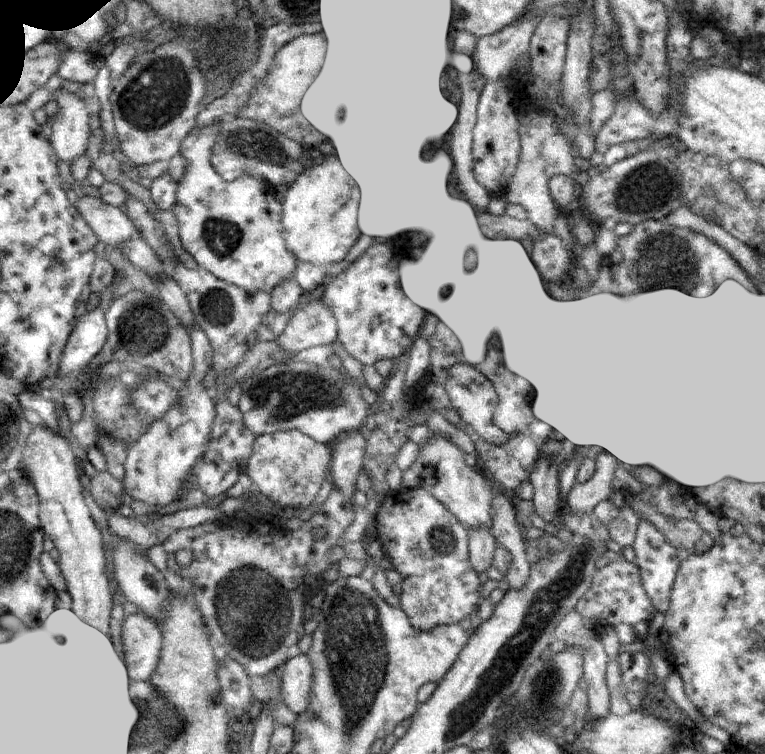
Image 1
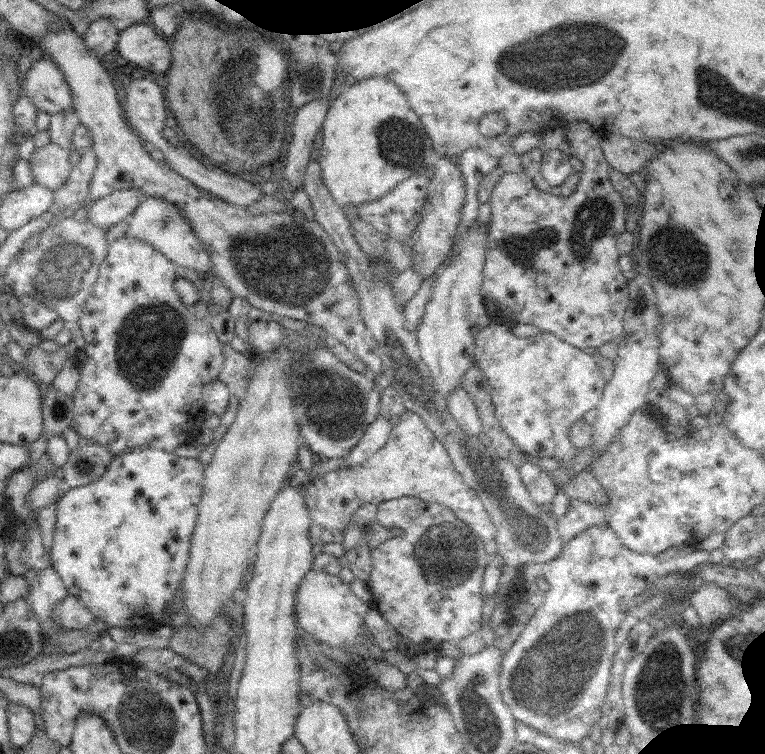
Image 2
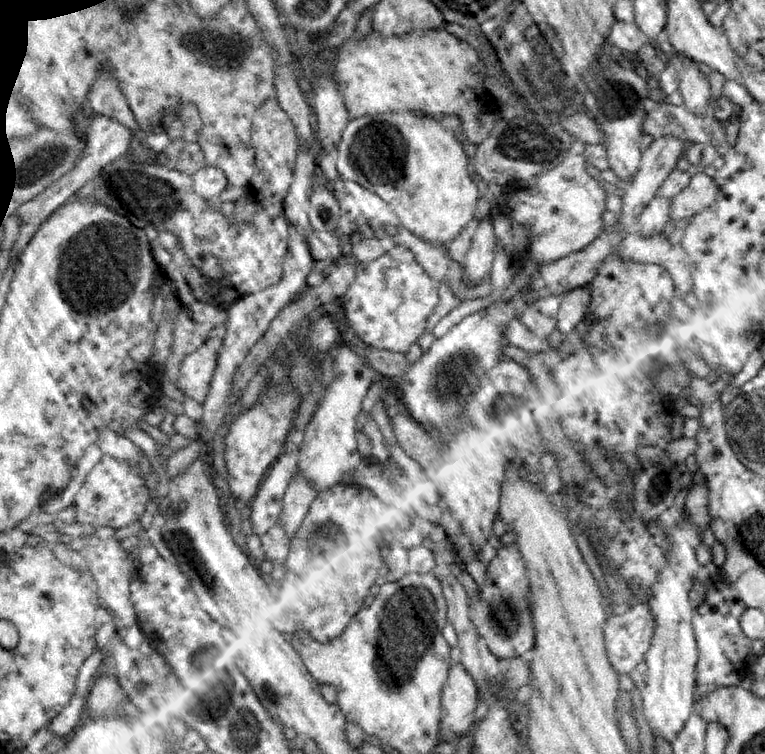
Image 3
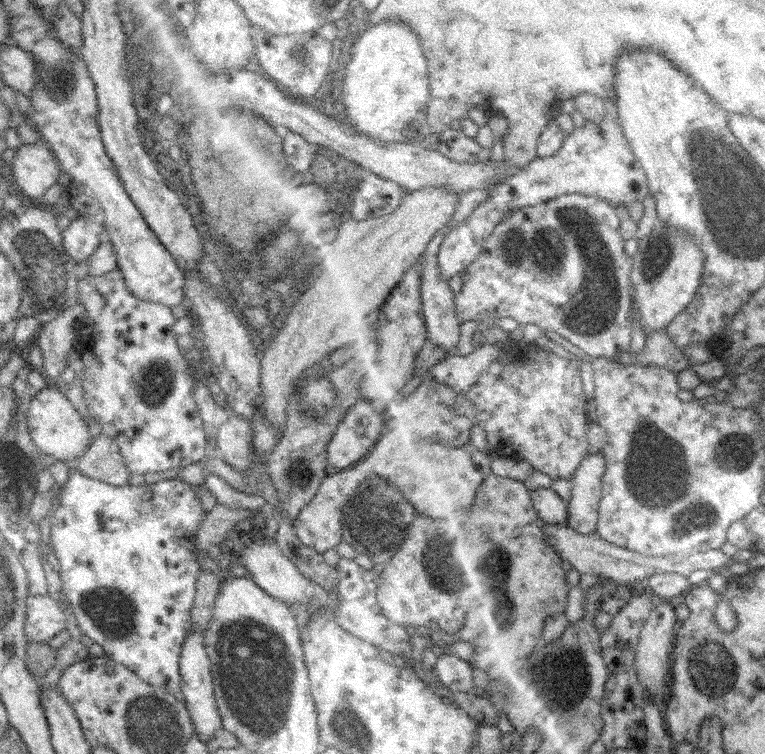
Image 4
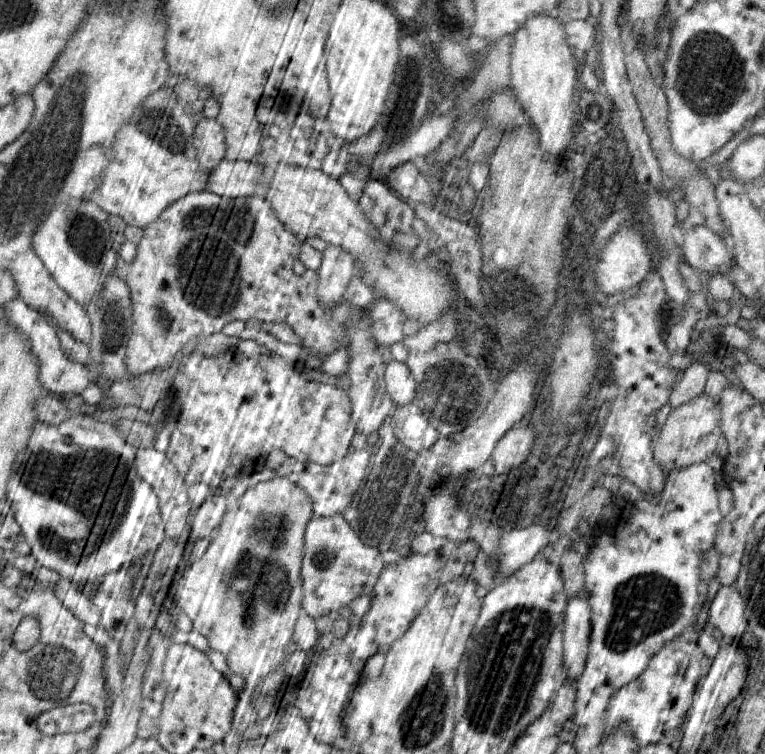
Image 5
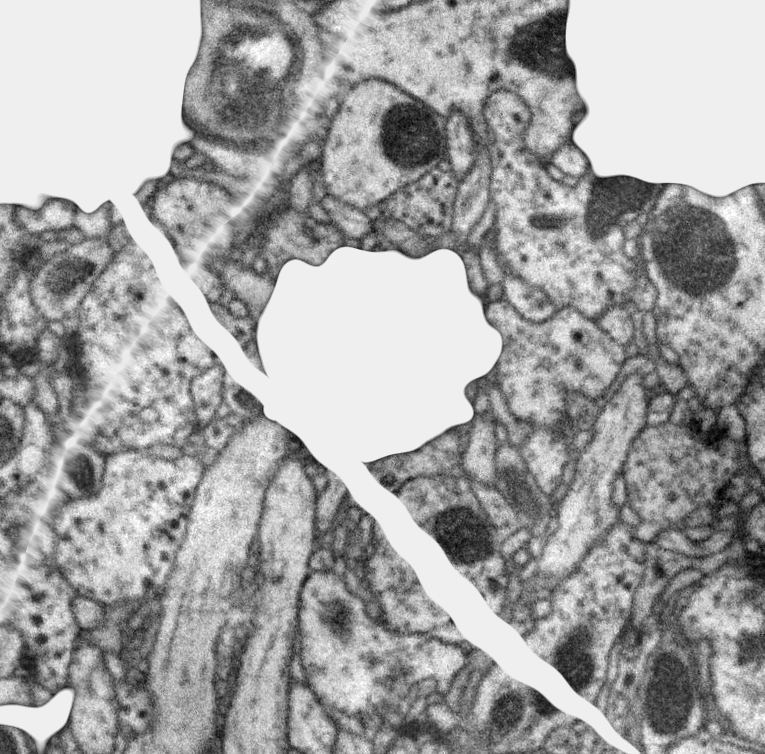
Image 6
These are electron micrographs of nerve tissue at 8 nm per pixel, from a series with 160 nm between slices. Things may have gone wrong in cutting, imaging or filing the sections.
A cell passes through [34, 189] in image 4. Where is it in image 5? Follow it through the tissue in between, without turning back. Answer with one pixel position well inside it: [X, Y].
[747, 162]

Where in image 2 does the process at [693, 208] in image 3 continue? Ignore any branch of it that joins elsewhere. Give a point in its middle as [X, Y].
[22, 206]

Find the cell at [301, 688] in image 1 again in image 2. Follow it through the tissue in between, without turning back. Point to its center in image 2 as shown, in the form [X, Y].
[325, 733]

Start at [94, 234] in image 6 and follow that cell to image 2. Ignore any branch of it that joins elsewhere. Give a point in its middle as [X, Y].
[281, 264]

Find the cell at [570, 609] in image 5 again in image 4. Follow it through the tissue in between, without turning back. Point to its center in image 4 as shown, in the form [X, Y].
[197, 683]

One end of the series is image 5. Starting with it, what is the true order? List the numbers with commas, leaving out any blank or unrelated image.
5, 4, 2, 6, 3, 1

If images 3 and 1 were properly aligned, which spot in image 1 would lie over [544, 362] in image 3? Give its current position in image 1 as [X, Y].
[226, 365]

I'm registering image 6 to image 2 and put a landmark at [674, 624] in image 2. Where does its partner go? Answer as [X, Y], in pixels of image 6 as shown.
[680, 616]

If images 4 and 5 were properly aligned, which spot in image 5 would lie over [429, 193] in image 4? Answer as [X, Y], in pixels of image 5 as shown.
[331, 199]

